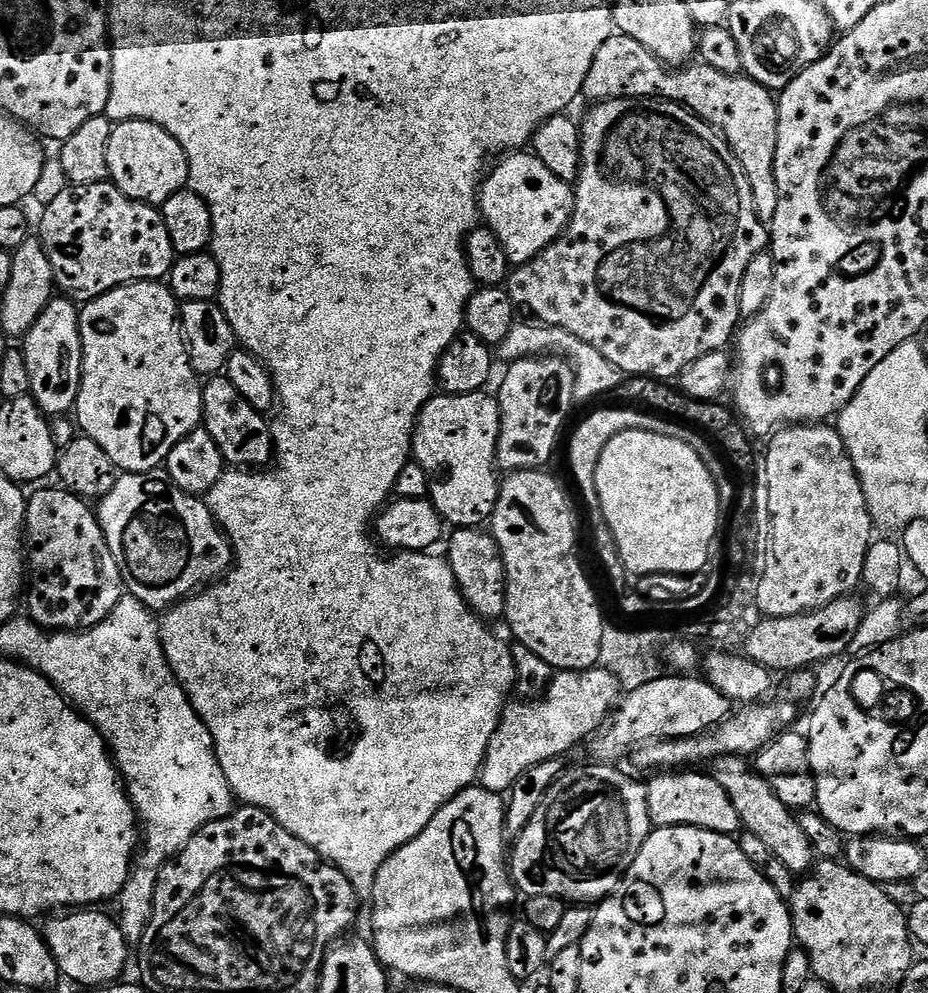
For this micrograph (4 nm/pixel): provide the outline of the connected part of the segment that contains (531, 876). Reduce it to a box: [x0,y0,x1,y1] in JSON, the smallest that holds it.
[510,762,653,906]

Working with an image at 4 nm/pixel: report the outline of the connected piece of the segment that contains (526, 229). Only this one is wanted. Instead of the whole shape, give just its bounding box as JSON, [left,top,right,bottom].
[478,150,576,266]

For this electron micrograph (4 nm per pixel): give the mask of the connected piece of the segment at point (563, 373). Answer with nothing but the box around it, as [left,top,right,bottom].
[496,356,576,473]

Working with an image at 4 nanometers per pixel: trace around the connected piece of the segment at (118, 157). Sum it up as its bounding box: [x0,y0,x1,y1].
[106,120,188,206]

